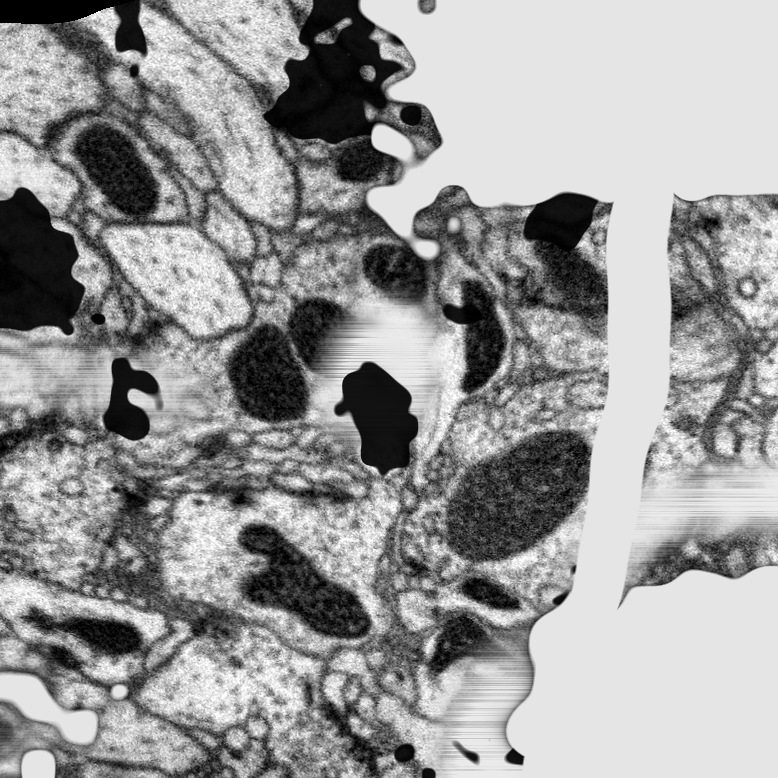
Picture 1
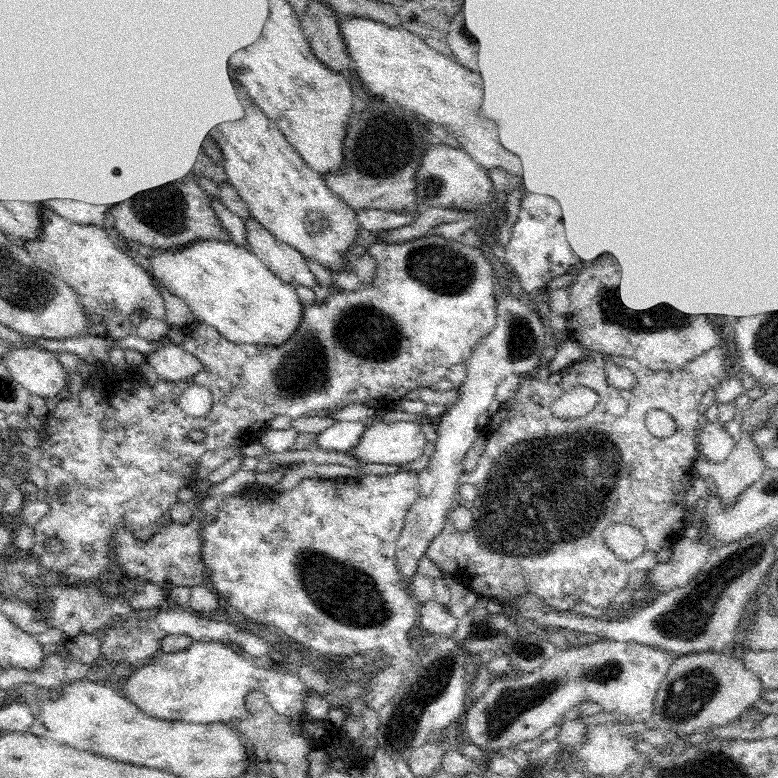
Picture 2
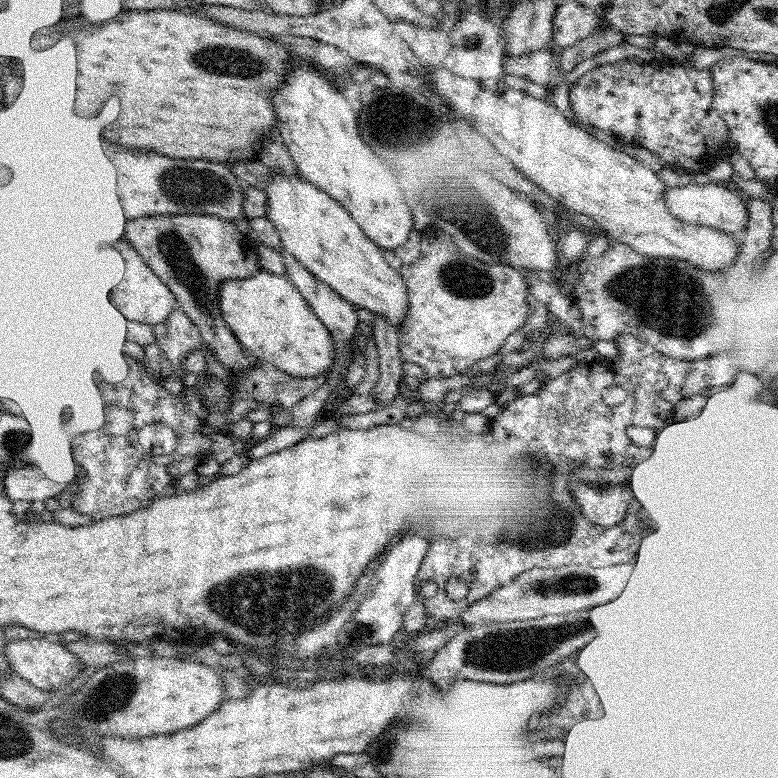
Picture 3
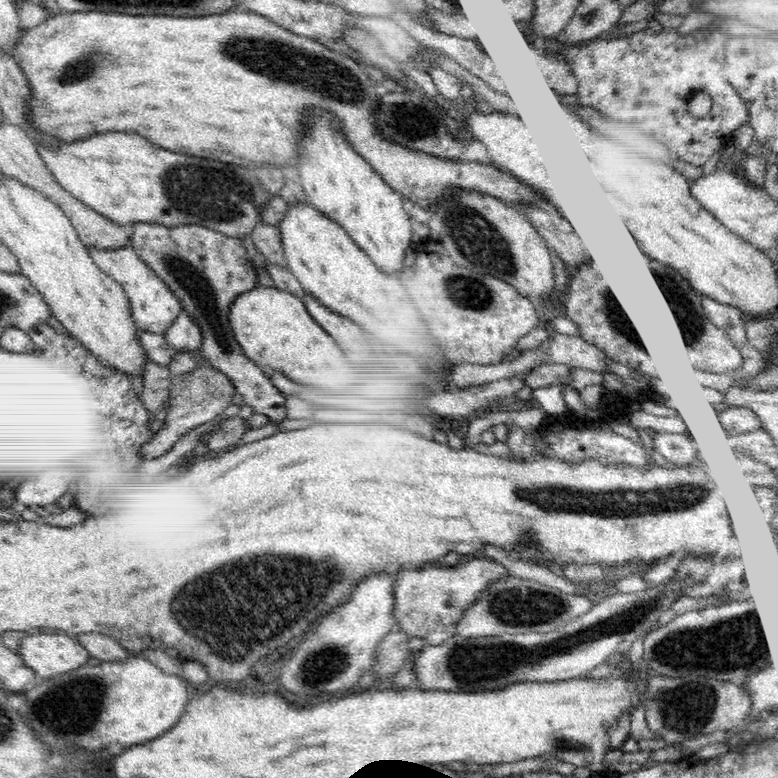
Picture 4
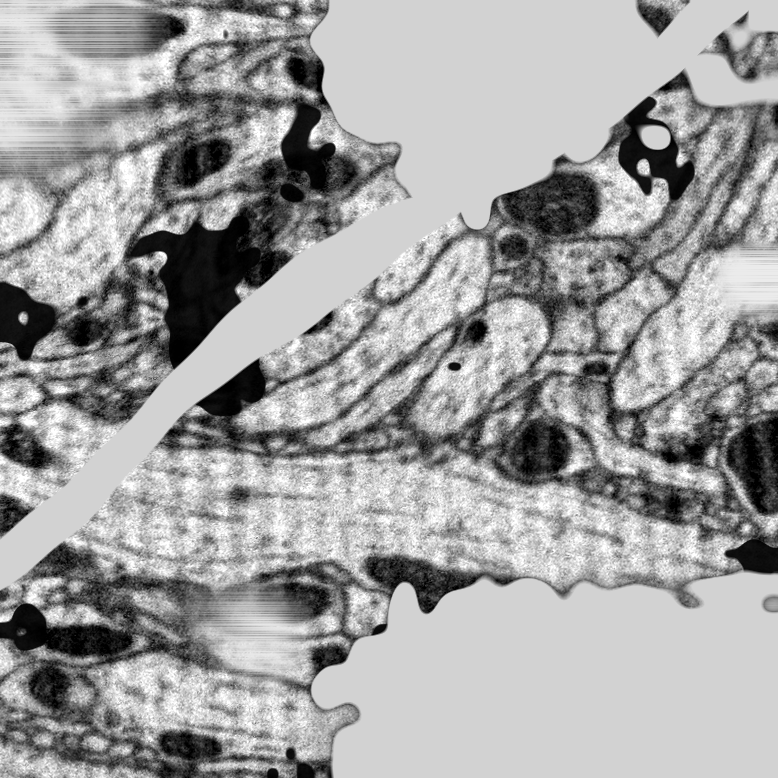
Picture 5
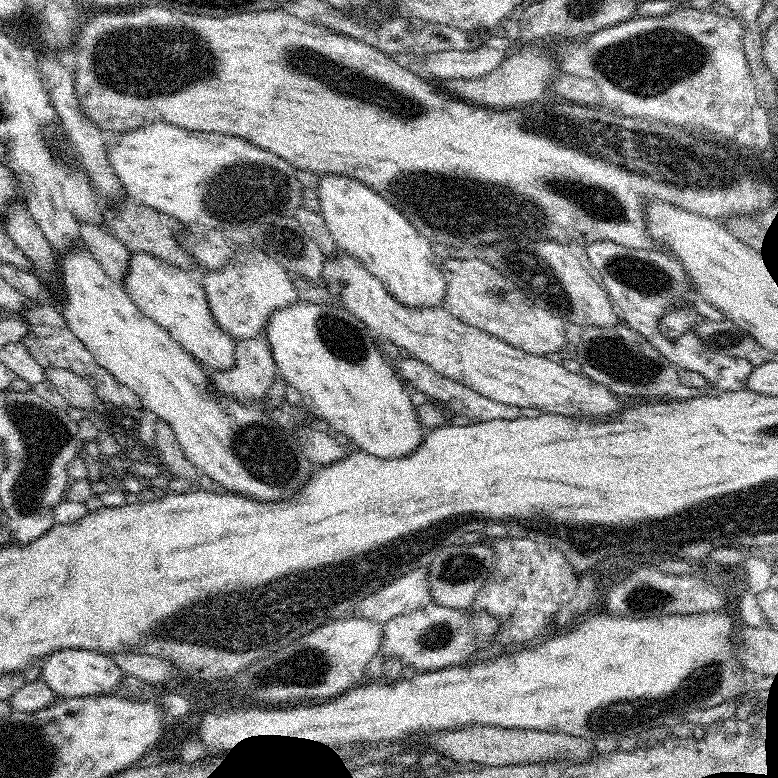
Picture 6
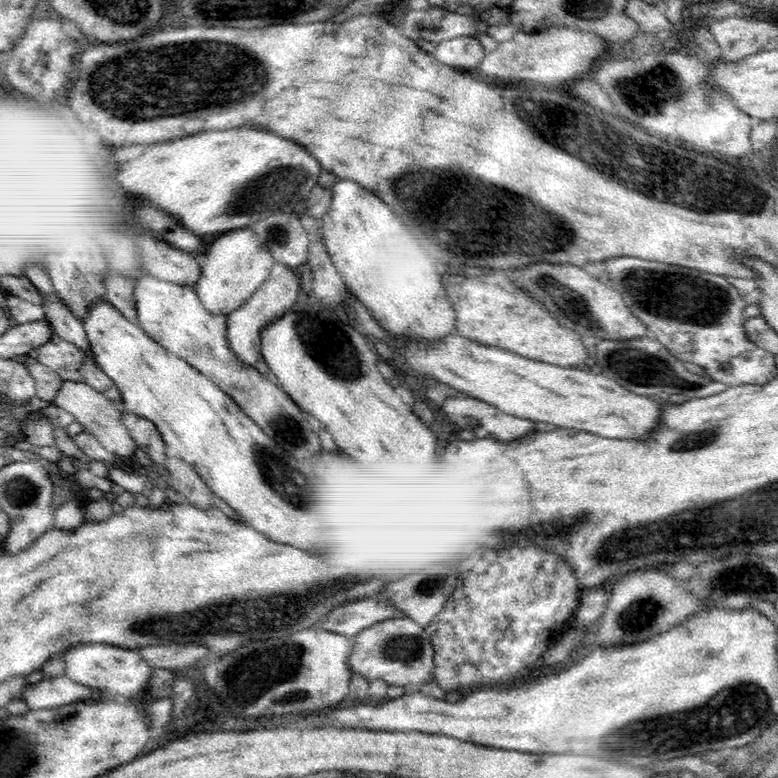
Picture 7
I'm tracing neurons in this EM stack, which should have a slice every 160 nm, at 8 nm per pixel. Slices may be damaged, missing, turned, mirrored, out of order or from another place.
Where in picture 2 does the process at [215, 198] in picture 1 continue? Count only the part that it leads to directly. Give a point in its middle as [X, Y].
[287, 263]

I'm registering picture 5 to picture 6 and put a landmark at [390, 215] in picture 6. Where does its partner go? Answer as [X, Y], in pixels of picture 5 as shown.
[374, 198]

